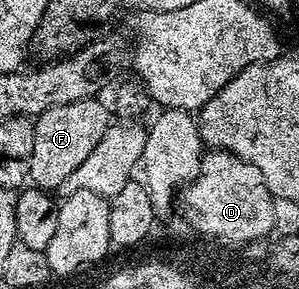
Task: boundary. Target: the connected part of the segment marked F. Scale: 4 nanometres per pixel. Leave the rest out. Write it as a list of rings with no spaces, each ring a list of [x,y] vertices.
[[[89,97],[83,101],[73,101],[52,107],[44,111],[34,121],[34,138],[32,139],[32,159],[30,160],[29,180],[39,189],[57,190],[88,159],[92,147],[100,143],[106,126],[112,117],[101,105],[101,100]]]

